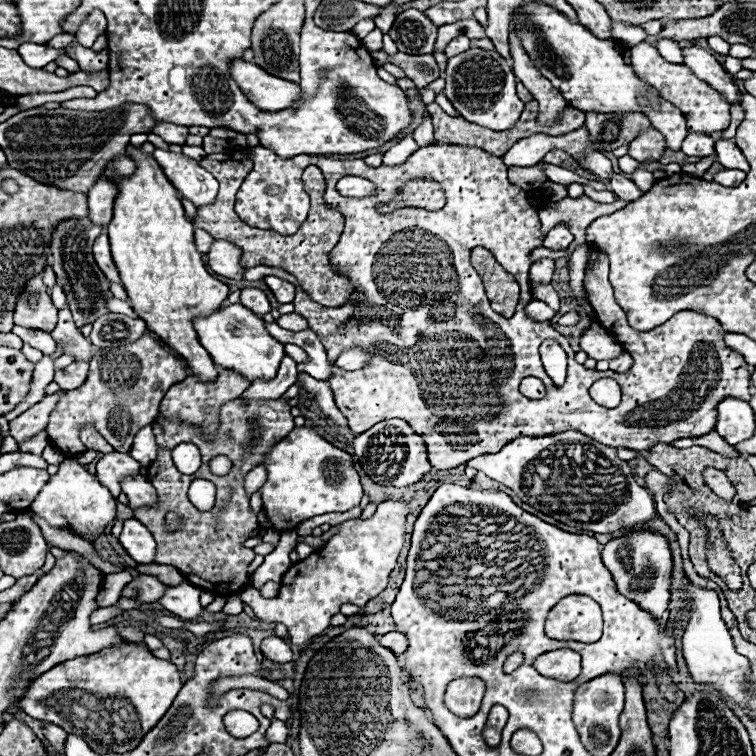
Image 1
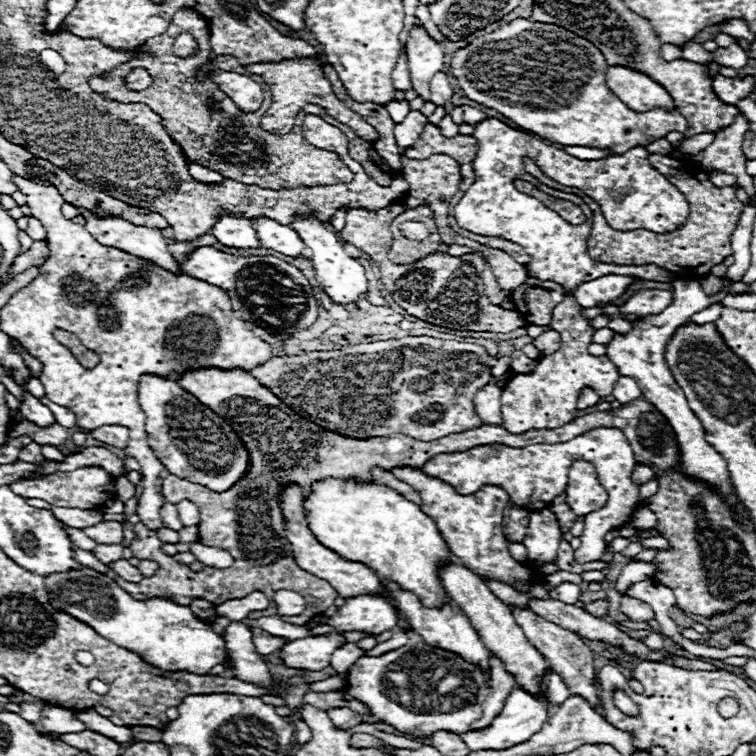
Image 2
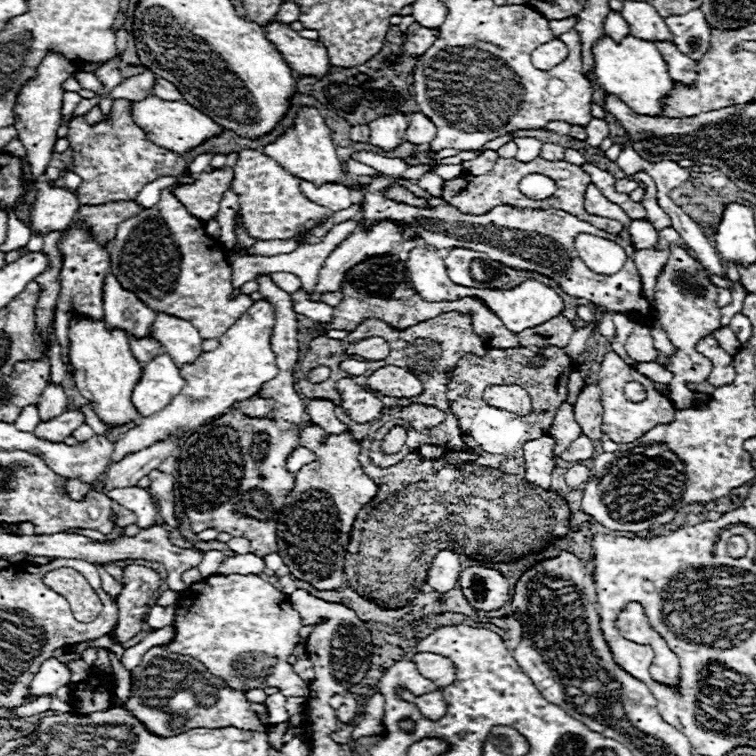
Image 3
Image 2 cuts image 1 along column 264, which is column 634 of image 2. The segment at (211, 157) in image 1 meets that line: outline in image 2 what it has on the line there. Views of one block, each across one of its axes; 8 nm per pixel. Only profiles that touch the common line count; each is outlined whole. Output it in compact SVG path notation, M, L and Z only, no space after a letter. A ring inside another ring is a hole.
M652 154L648 160L658 172L662 172L686 196L686 200L690 204L690 216L688 216L686 224L670 234L656 234L650 230L630 230L630 232L614 230L606 224L600 206L592 198L582 194L578 188L568 188L568 186L562 186L550 178L546 178L538 170L534 160L530 160L530 158L524 158L524 168L528 174L538 178L542 184L552 186L552 188L560 188L564 192L572 192L572 194L580 196L590 206L590 210L594 212L594 222L592 222L592 232L588 238L588 254L594 260L606 262L606 264L624 264L624 266L656 264L660 268L666 268L674 274L684 274L684 276L708 274L714 264L720 264L726 256L732 254L732 232L734 232L734 228L740 220L740 214L744 210L744 204L736 198L736 186L718 188L708 180L698 180L698 174L690 174L686 164L682 160L672 158L672 156Z

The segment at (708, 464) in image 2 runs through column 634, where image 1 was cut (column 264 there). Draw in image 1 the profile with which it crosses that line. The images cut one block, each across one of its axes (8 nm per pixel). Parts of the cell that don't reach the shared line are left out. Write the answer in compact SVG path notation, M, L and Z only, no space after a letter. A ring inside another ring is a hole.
M230 304L210 314L208 318L198 318L194 320L194 328L200 336L202 346L208 350L214 364L218 364L220 368L234 370L250 382L260 378L272 380L276 376L278 360L282 360L284 356L284 344L272 338L266 330L266 322L242 304Z

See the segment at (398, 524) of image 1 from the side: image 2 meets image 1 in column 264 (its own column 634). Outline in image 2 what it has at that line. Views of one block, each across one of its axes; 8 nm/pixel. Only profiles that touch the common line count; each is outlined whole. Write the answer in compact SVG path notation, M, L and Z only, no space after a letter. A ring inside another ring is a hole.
M622 596L620 610L634 622L648 622L656 616L654 610L646 602L642 602L638 598L630 598L630 596Z

